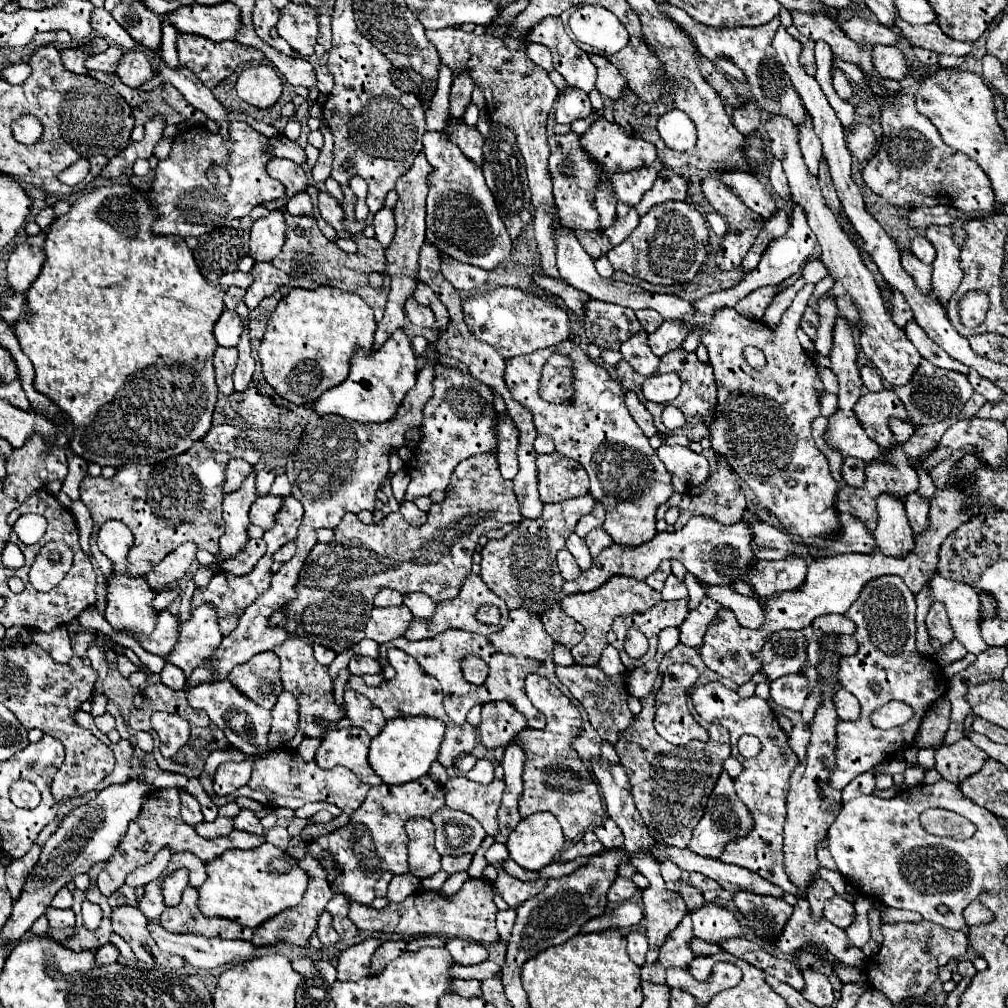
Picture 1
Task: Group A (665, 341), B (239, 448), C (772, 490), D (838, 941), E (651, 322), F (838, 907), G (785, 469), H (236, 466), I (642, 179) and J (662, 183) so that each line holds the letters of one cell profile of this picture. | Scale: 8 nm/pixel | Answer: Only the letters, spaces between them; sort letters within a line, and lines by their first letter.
A
B
C G
D
E
F
H
I
J

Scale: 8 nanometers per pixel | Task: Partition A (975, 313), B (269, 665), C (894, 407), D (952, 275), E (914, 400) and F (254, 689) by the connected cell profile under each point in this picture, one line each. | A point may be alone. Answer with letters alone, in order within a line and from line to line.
A
B F
C
D
E

